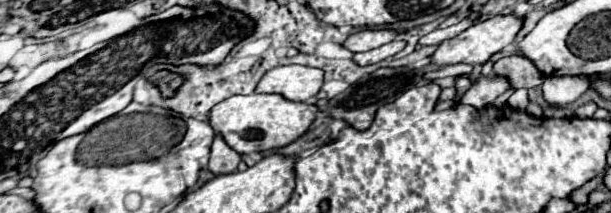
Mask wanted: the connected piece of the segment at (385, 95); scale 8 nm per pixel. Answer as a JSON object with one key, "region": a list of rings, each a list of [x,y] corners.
{"region":[[[378,68],[372,74],[368,74],[366,78],[362,78],[360,82],[352,84],[348,90],[336,94],[334,98],[328,98],[328,104],[326,104],[328,116],[344,120],[348,126],[352,126],[356,130],[368,130],[374,120],[376,110],[380,106],[396,100],[396,96],[400,96],[400,92],[406,92],[410,86],[414,86],[424,76],[424,72],[426,70],[412,72],[408,68]]]}

